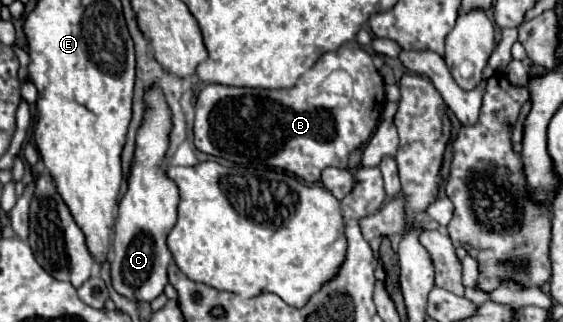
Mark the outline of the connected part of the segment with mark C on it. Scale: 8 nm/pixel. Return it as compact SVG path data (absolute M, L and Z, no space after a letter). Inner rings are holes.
M160 89L146 93L146 115L136 137L136 159L128 179L128 191L118 205L118 221L112 241L112 287L130 301L154 301L168 283L168 263L172 253L166 247L166 235L176 225L178 187L164 173L164 155L168 149L170 111Z

